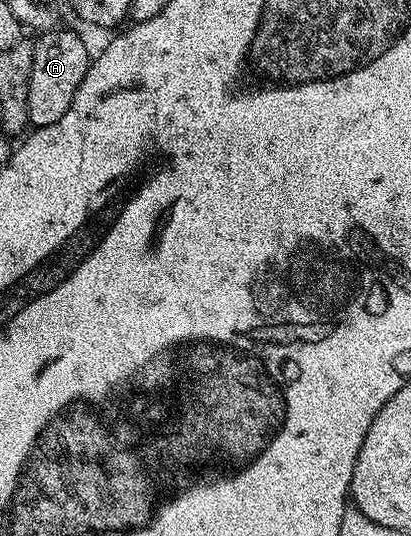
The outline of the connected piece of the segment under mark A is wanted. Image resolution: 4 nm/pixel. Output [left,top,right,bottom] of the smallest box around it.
[28,28,92,128]

